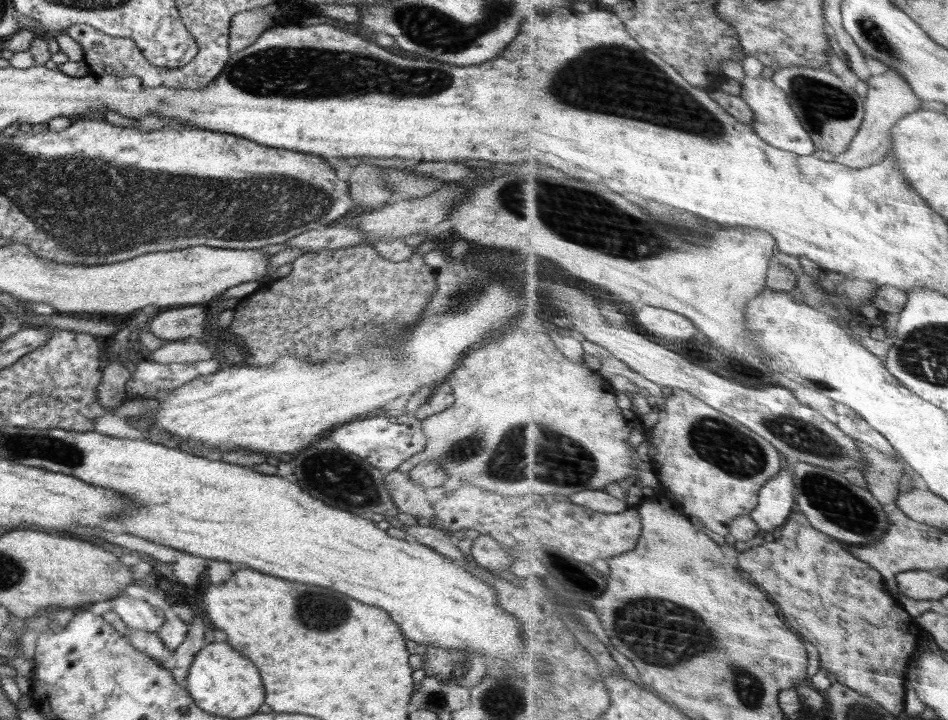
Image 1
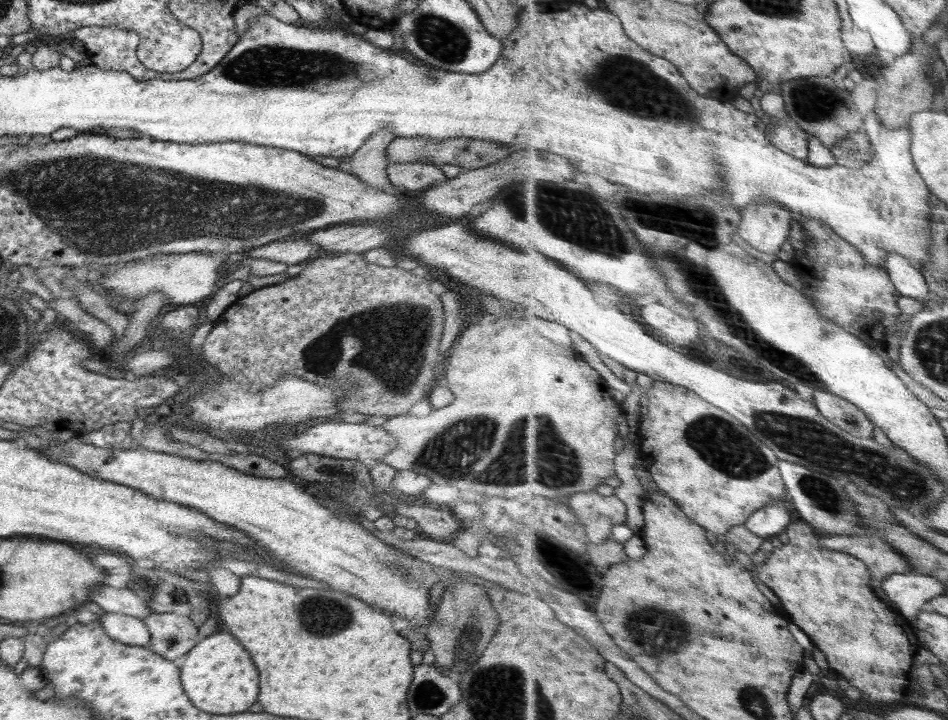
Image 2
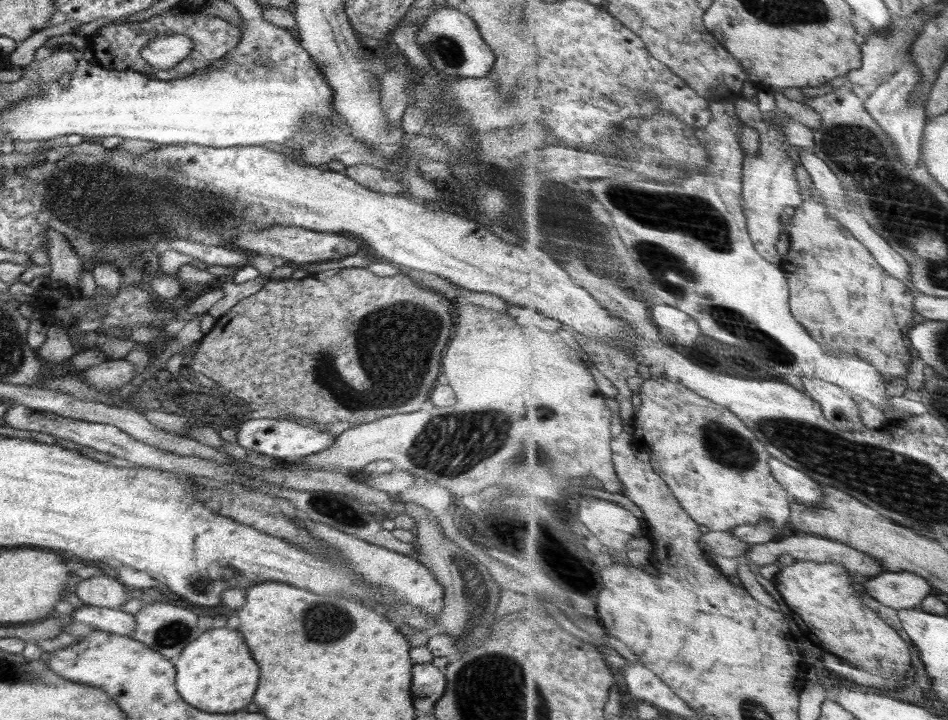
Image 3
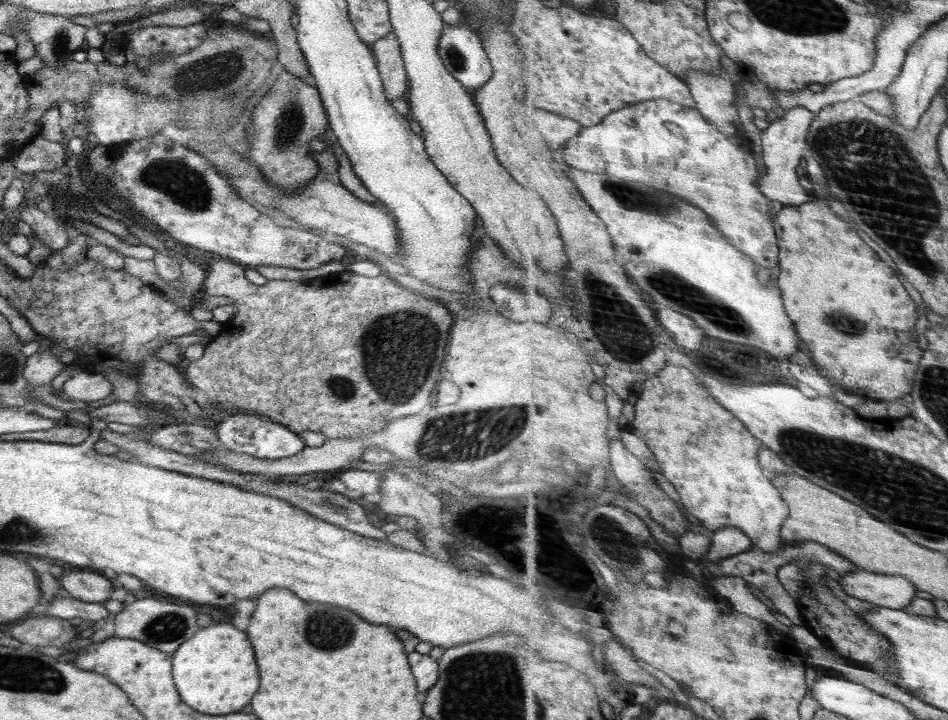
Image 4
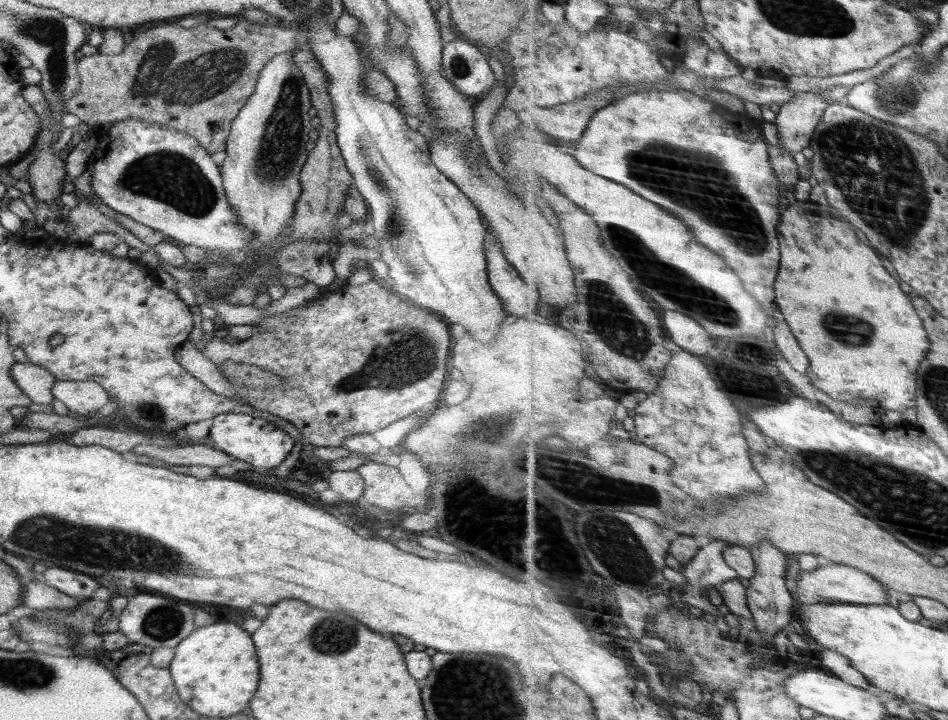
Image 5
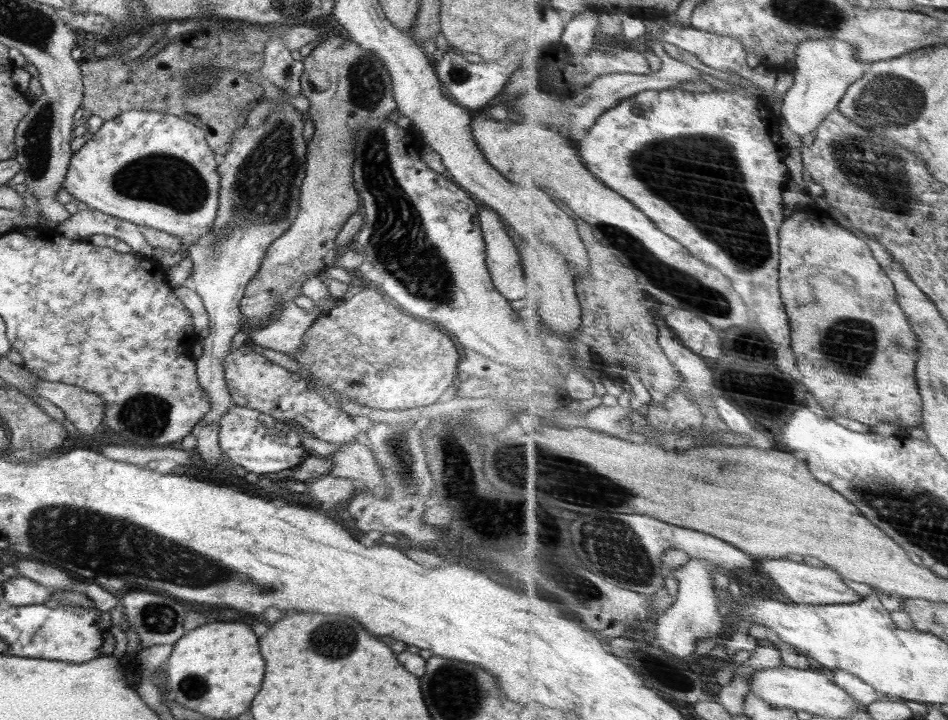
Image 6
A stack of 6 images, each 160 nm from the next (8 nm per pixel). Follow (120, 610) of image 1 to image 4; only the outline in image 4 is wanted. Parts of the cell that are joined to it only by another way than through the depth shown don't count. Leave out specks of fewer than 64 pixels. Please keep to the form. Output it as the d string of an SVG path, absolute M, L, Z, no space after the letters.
M74 570L74 572L56 572L57 582L70 596L89 603L100 603L110 598L114 590L112 582L101 574L88 570Z

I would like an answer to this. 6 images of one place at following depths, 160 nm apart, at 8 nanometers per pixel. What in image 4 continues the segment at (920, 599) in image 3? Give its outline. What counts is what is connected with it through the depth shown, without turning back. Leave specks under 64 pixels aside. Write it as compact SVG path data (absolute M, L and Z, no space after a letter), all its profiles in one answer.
M864 570L841 574L840 584L850 596L891 609L903 609L912 604L919 590L917 584L905 576Z

